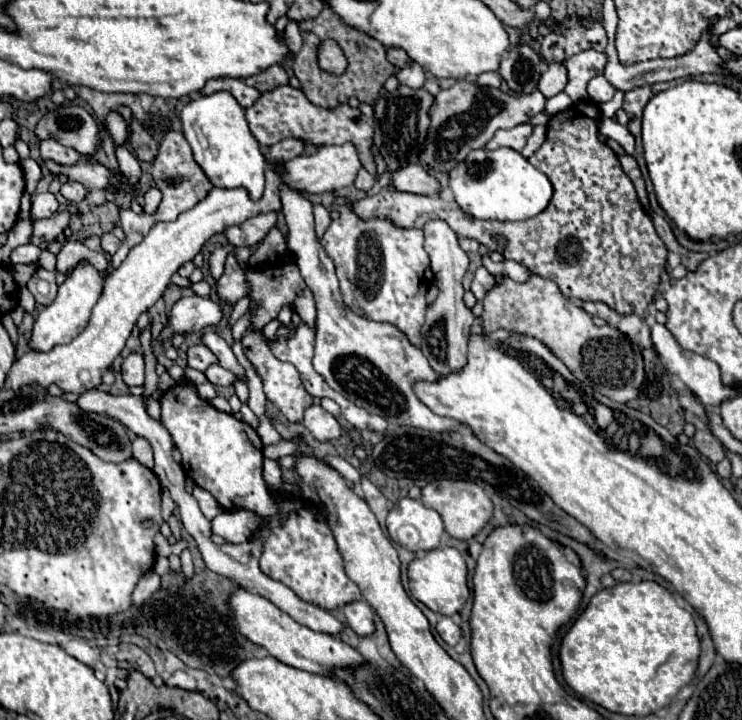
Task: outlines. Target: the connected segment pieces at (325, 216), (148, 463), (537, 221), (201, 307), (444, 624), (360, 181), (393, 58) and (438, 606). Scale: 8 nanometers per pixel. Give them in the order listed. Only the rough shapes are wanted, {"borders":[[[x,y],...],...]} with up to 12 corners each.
{"borders":[[[322,203],[314,205],[316,235],[322,237],[330,219]],[[146,439],[132,443],[134,459],[144,467],[154,467],[152,447]],[[578,101],[528,159],[550,205],[480,221],[380,191],[362,219],[444,219],[564,297],[648,317],[668,249],[602,115]],[[198,295],[174,303],[158,341],[198,333],[222,319],[218,303]],[[442,617],[436,631],[450,647],[462,637],[450,617]],[[362,169],[354,185],[362,191],[370,191],[374,187],[376,177]],[[388,49],[388,61],[402,69],[410,57],[400,49]],[[454,547],[416,555],[410,595],[440,615],[466,603],[466,563]]]}

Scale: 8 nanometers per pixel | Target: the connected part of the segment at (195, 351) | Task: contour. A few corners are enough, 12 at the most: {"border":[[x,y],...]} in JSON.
{"border":[[204,343],[188,349],[188,365],[206,371],[216,357]]}

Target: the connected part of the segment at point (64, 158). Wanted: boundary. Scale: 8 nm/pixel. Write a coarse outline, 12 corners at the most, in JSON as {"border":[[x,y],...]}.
{"border":[[54,139],[40,141],[40,153],[58,165],[76,165],[82,155]]}

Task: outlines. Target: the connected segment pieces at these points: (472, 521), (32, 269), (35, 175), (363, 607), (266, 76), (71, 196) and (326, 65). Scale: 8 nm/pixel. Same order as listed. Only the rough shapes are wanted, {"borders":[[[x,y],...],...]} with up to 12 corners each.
{"borders":[[[440,479],[422,503],[440,513],[448,535],[474,537],[492,515],[476,483]],[[38,263],[10,265],[14,283],[24,287],[36,273]],[[32,158],[22,161],[25,191],[33,195],[42,177]],[[366,601],[342,609],[358,637],[376,633],[374,611]],[[270,65],[252,75],[246,85],[258,91],[270,91],[288,83],[280,65]],[[66,181],[62,193],[68,201],[80,203],[88,189],[78,181]],[[334,39],[318,45],[318,65],[332,75],[344,75],[348,61]]]}

